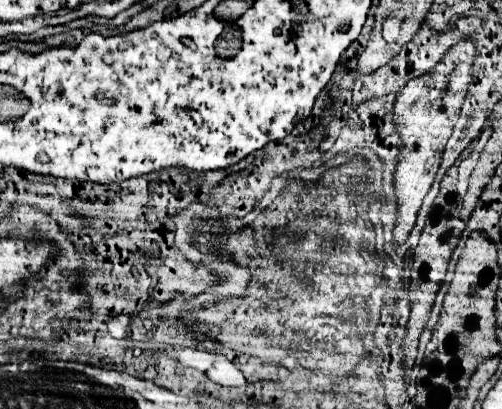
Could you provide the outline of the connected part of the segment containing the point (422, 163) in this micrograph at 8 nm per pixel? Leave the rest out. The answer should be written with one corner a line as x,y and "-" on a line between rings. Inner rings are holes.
464,38
458,44
454,44
430,72
412,78
406,84
406,88
396,96
396,104
394,104
396,126
400,136
404,138
404,152
400,152
398,168
394,174
394,188
400,206
398,224
394,228
396,244
402,244
408,232
414,228
416,212
422,206
422,200
436,178
436,172
442,162
442,152
446,148
446,142
452,134
452,128
464,104
468,86
472,82
474,58
476,58
476,40

